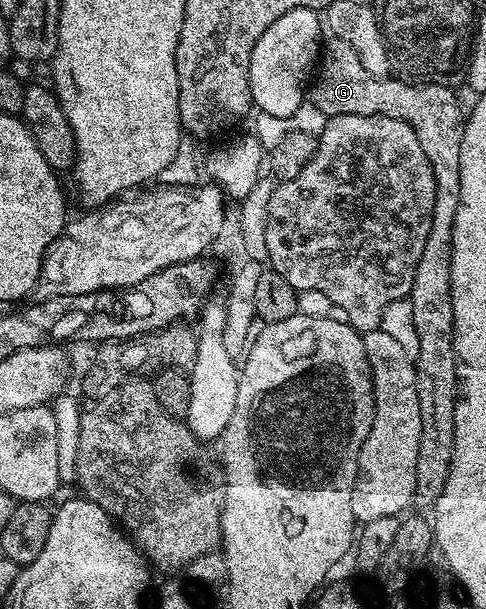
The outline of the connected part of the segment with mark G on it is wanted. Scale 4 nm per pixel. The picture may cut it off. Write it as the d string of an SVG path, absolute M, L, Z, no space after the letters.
M332 36L331 42L324 44L321 49L321 56L317 62L317 68L313 73L313 84L309 89L310 104L316 105L327 118L337 115L385 115L389 119L401 119L401 123L409 123L421 142L421 151L425 151L425 159L433 167L435 176L435 198L433 199L433 219L429 223L429 239L425 239L425 248L421 250L421 259L417 259L417 271L413 275L413 287L409 300L413 303L413 324L417 331L417 355L413 358L415 363L415 374L417 375L417 399L421 403L421 445L417 451L417 483L415 484L416 494L420 498L428 497L434 499L441 495L443 484L447 478L447 472L453 459L453 447L455 446L455 428L453 427L453 415L455 414L455 399L457 396L457 378L455 375L455 336L453 335L453 295L451 294L451 260L453 259L453 219L457 219L457 207L461 203L461 139L463 138L463 127L465 124L465 109L459 106L459 101L455 98L456 90L446 85L416 85L410 81L404 81L394 75L386 77L374 77L361 67L361 59L357 59L357 51L349 47L340 37Z

